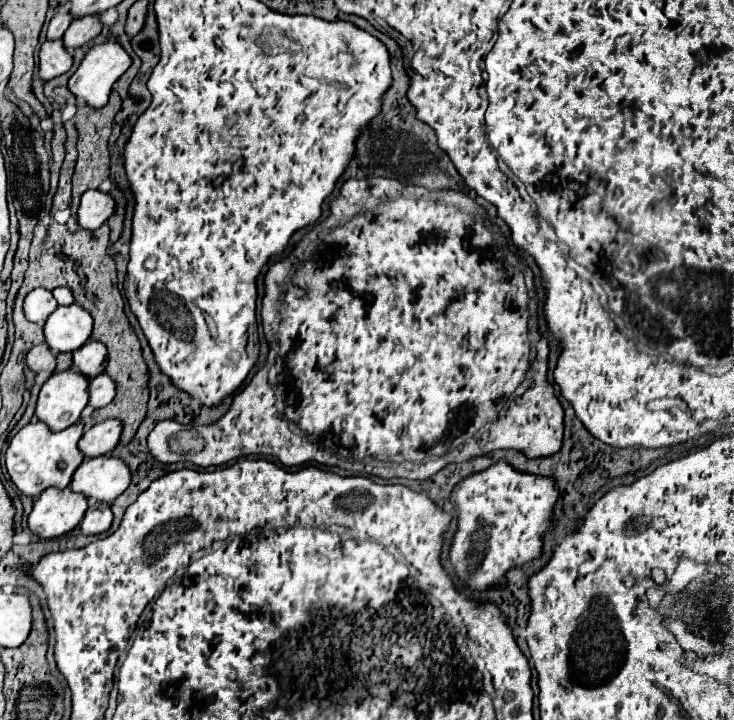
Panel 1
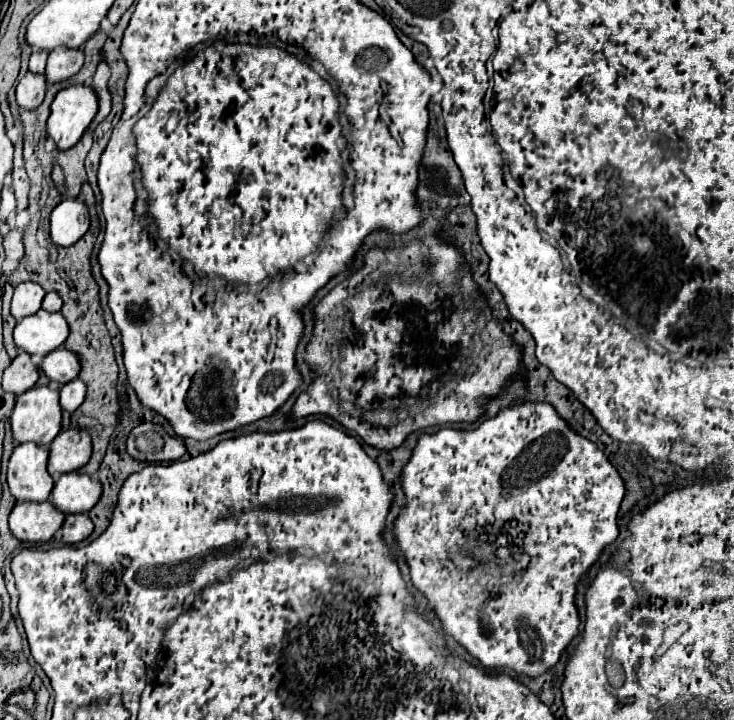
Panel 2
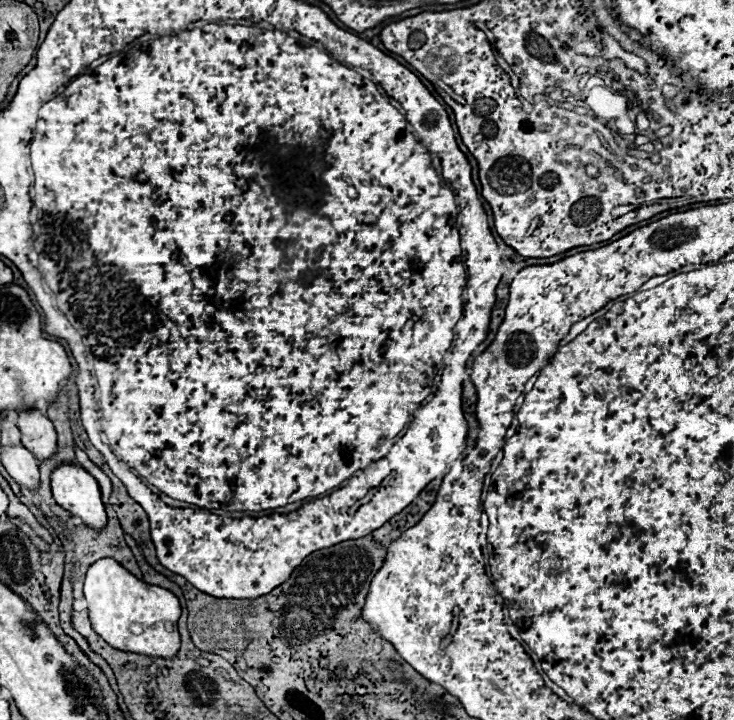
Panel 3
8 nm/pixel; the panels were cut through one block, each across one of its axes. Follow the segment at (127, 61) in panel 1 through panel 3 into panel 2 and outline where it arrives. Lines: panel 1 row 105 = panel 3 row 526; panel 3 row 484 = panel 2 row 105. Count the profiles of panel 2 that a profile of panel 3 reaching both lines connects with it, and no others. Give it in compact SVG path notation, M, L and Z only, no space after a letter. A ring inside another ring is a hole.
M68 86L62 88L54 102L48 118L48 136L56 142L56 148L72 148L92 122L98 112L98 96L92 86Z

